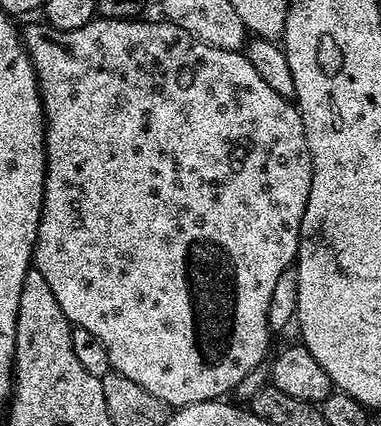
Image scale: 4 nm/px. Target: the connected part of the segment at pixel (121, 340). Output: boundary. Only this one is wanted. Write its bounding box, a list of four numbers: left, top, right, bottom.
[22,17,312,409]

